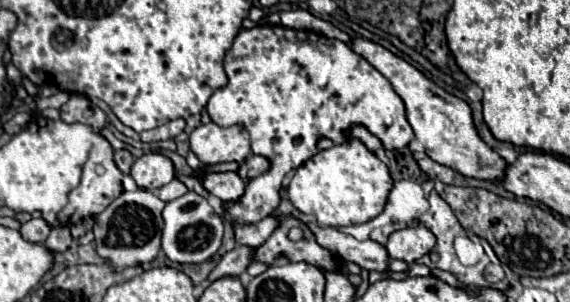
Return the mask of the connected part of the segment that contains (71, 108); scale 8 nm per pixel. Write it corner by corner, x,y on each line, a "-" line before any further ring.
70,96
70,100
60,108
60,118
68,124
72,122
84,122
92,126
96,132
100,132
106,126
106,114
94,106
86,96

